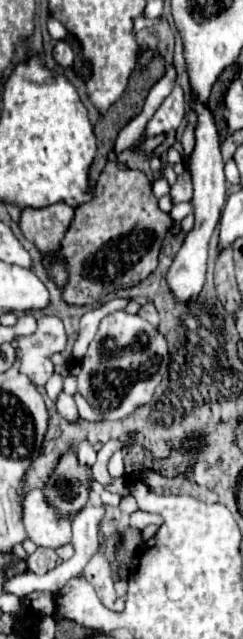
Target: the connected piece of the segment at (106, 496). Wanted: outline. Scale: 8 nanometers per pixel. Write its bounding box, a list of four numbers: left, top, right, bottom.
[91,479,122,506]

